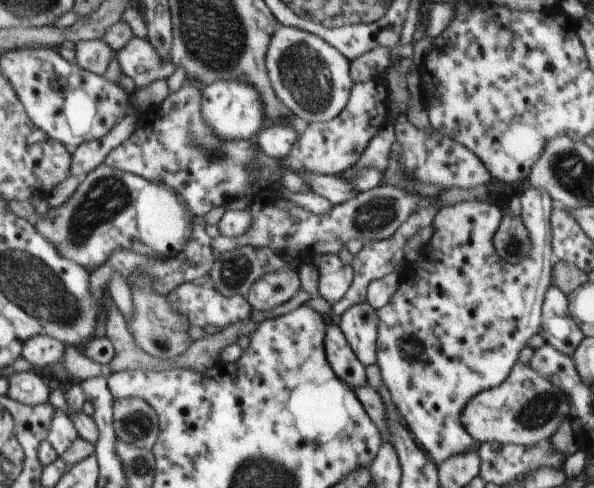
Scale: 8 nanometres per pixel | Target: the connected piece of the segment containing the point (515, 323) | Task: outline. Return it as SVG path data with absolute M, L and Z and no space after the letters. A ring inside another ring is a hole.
M531 186L530 189L526 188L521 192L521 201L521 218L529 231L532 246L531 253L525 258L515 264L511 264L503 260L495 250L493 237L495 231L498 229L502 216L500 209L495 206L492 201L462 202L453 206L444 206L437 211L433 219L433 234L429 239L428 246L425 247L426 251L430 251L430 253L428 252L428 255L424 253L424 255L418 256L415 262L407 265L404 270L404 277L401 279L396 293L390 297L390 301L388 301L384 307L377 309L378 333L376 353L381 378L383 379L384 385L388 388L392 401L397 407L397 411L400 413L400 417L407 426L407 429L414 433L416 441L424 447L425 452L436 464L441 464L451 457L462 456L467 452L472 452L474 449L477 449L478 443L476 443L475 439L461 424L462 410L466 407L467 401L470 401L471 397L477 396L481 391L489 390L490 388L500 385L506 377L508 377L514 364L519 361L519 353L526 347L528 340L534 337L534 334L538 334L541 331L543 318L541 309L546 292L552 285L550 282L550 273L552 273L552 267L555 261L551 246L551 211L557 205L550 197L548 191L535 188L534 186Z

